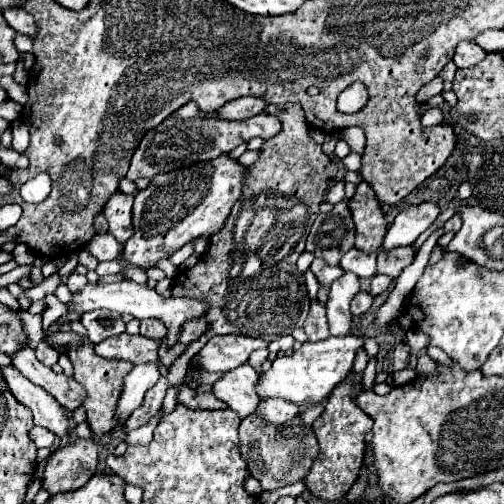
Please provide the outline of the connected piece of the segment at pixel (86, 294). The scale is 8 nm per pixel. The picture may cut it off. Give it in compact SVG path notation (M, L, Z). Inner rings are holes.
M123 280L123 282L113 282L113 284L99 284L99 282L89 284L87 282L83 290L73 292L71 296L73 296L73 300L67 304L67 312L83 314L83 312L89 312L89 310L95 310L95 308L107 308L107 310L115 310L119 314L131 314L133 318L159 318L167 326L165 340L169 340L169 344L177 342L179 326L185 320L199 318L207 310L207 306L203 302L187 300L187 298L163 298L155 290L147 288L145 284L137 284L133 280Z

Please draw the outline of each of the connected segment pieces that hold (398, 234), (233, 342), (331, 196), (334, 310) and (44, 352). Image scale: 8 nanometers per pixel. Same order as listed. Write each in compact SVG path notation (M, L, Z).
M423 202L417 206L407 206L397 214L389 232L385 234L383 248L397 248L397 246L411 246L421 232L425 232L433 220L439 216L441 208L433 202Z
M213 336L189 362L189 370L207 370L207 372L225 372L247 362L249 354L257 348L267 346L251 336Z
M335 182L333 186L327 188L327 194L325 194L325 200L331 202L331 204L337 204L345 198L345 190L343 190L343 182Z
M345 272L339 280L331 284L329 300L327 300L327 318L329 330L333 336L347 336L351 332L351 310L349 304L353 296L359 292L359 278L351 272Z
M41 342L41 344L37 346L35 354L37 354L37 358L39 358L45 366L49 366L49 368L51 368L53 364L57 364L57 358L59 358L59 352L53 350L53 348L49 348L45 342Z

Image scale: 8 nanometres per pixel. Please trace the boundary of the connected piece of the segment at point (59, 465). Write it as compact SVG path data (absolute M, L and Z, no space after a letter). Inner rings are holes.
M77 438L55 452L43 474L43 488L51 494L81 488L97 468L99 444L93 438Z

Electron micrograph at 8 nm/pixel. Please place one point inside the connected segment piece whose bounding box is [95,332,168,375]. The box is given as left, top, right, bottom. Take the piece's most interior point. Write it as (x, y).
(136, 349)

